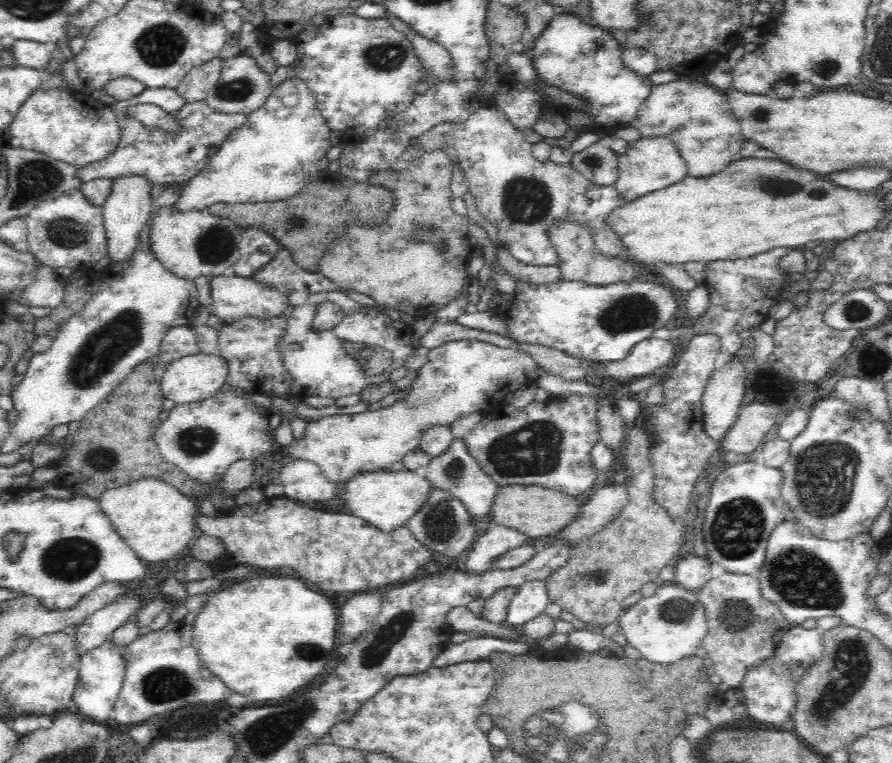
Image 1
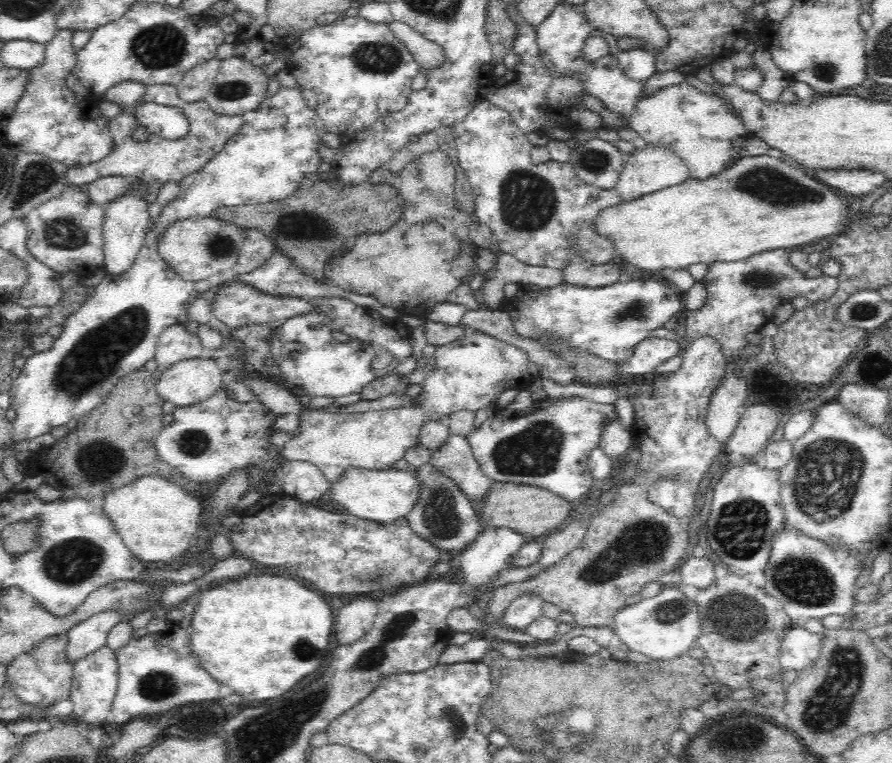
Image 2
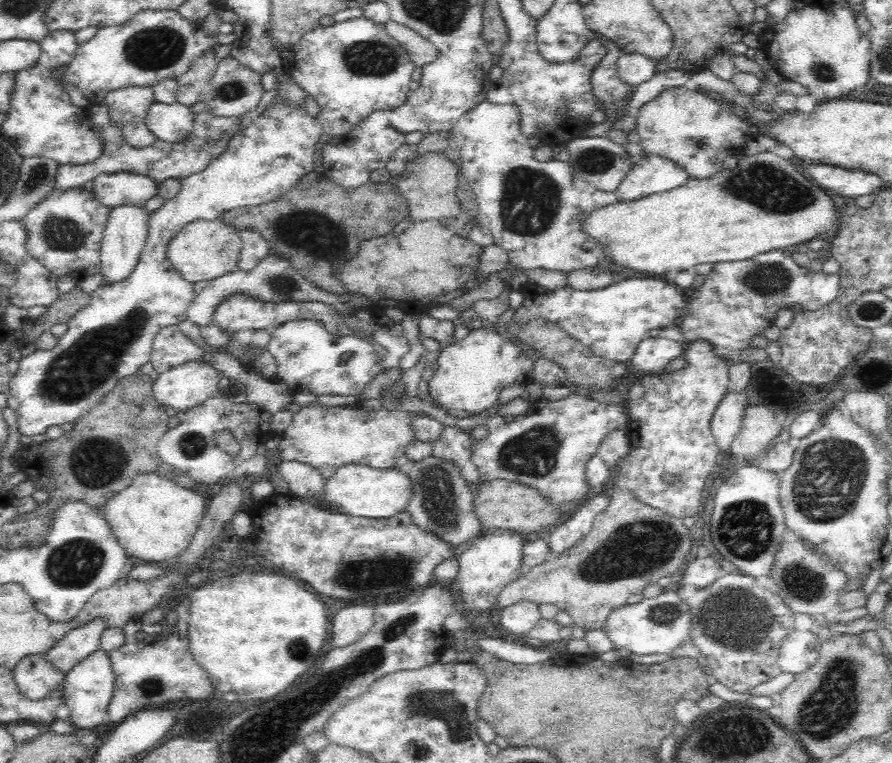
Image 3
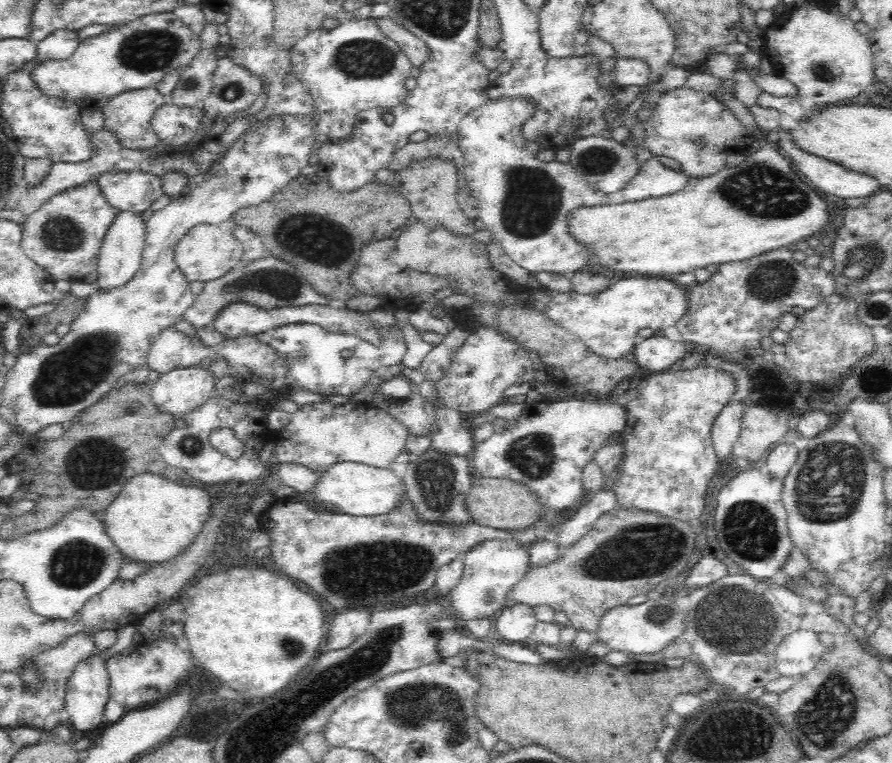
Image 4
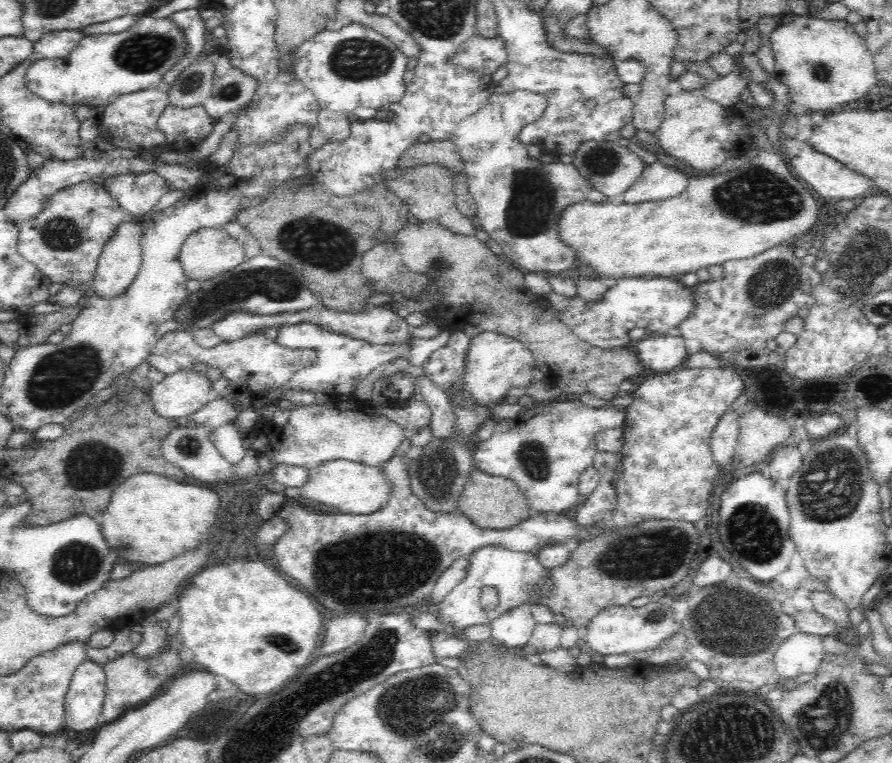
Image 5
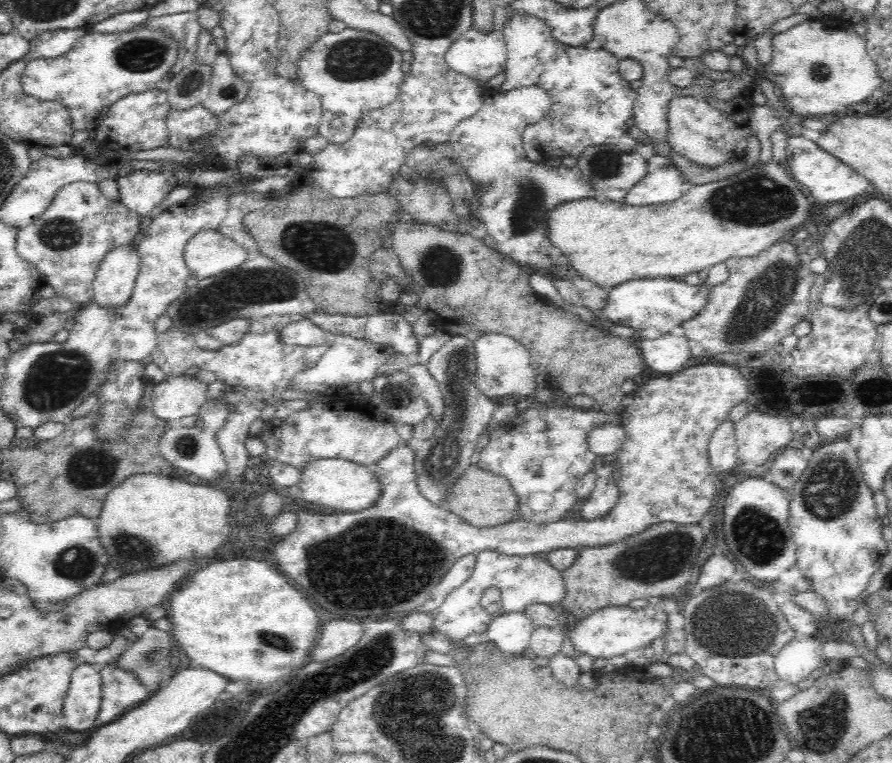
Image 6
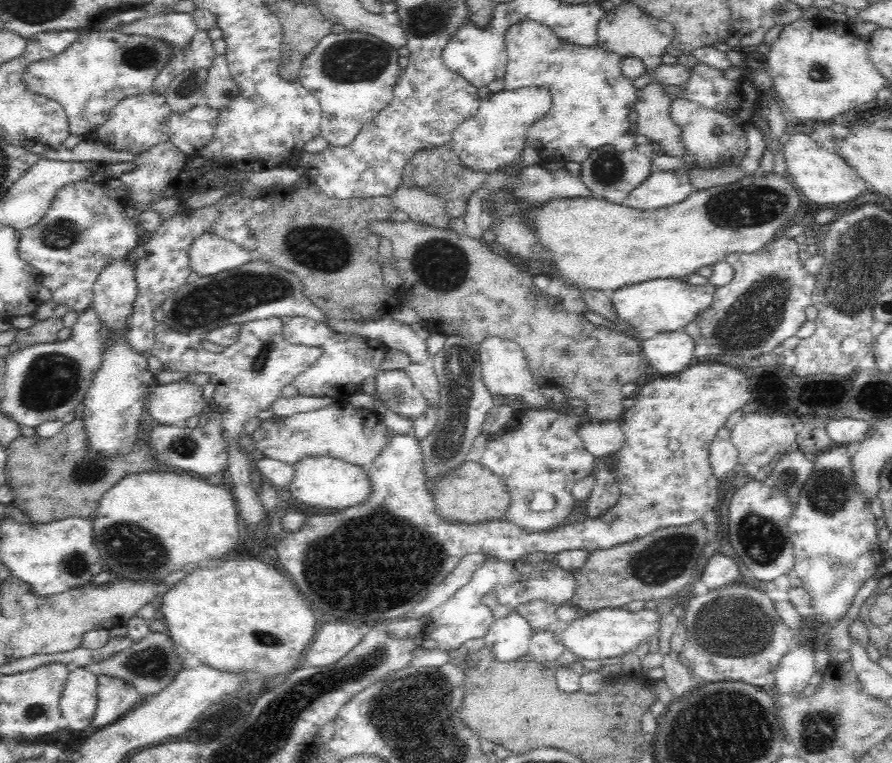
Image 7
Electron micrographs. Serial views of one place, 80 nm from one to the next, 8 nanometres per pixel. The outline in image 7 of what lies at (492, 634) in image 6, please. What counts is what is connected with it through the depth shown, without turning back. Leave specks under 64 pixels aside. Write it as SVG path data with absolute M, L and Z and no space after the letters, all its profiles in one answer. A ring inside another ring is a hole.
M516 613L494 619L483 638L492 657L500 663L511 663L527 658L529 642L534 631L526 619Z

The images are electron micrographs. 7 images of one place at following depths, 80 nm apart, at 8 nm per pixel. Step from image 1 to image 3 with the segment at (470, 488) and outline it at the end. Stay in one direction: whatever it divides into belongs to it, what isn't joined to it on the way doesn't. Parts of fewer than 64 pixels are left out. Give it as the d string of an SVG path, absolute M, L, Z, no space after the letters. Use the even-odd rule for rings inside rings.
M443 426L439 438L431 443L431 454L454 463L460 469L462 477L470 482L472 487L476 487L482 479L471 460L473 443L474 438L470 432L460 427Z

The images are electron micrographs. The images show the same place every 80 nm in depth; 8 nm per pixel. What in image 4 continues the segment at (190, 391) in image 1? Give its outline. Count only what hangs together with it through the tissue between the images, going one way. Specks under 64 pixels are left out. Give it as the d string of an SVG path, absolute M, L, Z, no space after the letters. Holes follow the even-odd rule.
M201 366L182 367L161 374L151 388L151 400L162 414L183 418L216 398L214 377Z

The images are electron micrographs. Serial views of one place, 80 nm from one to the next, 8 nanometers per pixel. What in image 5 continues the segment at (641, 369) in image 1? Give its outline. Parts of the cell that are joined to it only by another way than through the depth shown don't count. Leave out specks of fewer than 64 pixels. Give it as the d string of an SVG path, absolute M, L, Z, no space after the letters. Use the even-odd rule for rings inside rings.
M667 333L657 338L644 338L633 343L641 364L654 372L673 372L689 358L684 337Z

